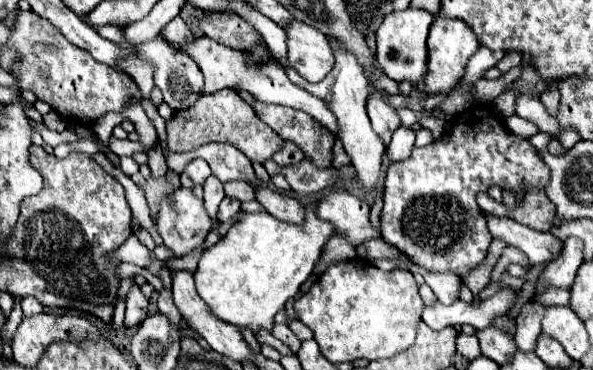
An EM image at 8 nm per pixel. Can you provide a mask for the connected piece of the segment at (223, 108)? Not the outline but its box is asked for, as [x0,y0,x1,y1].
[167,91,281,161]

